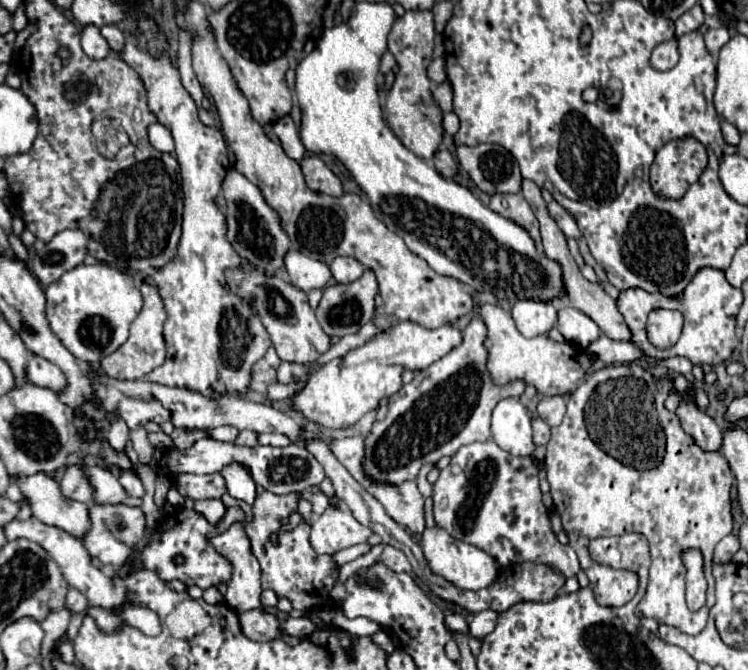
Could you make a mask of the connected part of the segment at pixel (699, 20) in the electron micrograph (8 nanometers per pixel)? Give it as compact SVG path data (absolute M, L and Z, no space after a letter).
M695 4L695 8L691 8L683 16L679 16L675 20L675 26L677 26L677 36L701 28L703 26L703 8L701 8L701 4Z

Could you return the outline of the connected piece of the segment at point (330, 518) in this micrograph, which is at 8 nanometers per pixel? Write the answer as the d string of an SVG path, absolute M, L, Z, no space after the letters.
M327 508L313 524L309 542L317 554L333 554L337 550L367 542L373 532L359 524L349 508Z

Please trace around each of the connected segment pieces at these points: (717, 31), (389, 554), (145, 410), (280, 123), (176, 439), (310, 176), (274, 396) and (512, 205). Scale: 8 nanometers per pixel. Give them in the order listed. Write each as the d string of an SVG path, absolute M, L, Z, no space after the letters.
M721 26L721 28L709 28L709 30L703 34L703 38L705 38L707 50L715 56L715 54L721 50L721 46L723 46L731 36L729 36L729 30L727 30L725 26Z
M385 546L385 548L383 548L381 562L383 562L387 568L395 570L395 572L411 572L411 564L409 564L409 560L405 558L405 554L403 554L401 550L393 548L393 546Z
M121 398L115 406L115 414L125 420L129 430L143 426L149 420L167 422L169 410L165 410L157 400L141 400L141 398Z
M283 116L283 118L275 120L273 122L273 132L281 140L281 146L283 146L285 154L289 158L301 160L305 156L305 146L299 140L299 130L297 130L297 126L295 126L291 116Z
M173 430L169 434L169 438L173 440L173 448L175 450L187 450L191 448L199 438L207 438L207 430Z
M305 156L301 160L301 170L305 174L305 182L311 190L329 194L329 196L341 196L341 180L329 170L329 166L319 156Z
M273 382L273 384L267 388L267 398L269 398L269 400L281 400L281 396L291 396L297 388L299 388L299 384L283 386L283 384L279 384L279 382Z
M493 194L489 208L493 212L497 212L497 214L509 218L509 220L513 220L521 228L525 228L529 232L529 236L535 240L537 248L541 248L539 222L535 220L535 216L533 216L527 200L523 200L521 194Z

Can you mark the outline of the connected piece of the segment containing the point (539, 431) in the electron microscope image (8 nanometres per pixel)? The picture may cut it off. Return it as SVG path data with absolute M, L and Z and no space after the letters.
M535 418L533 420L533 442L539 446L539 444L547 444L551 436L551 428L541 420L541 418Z

